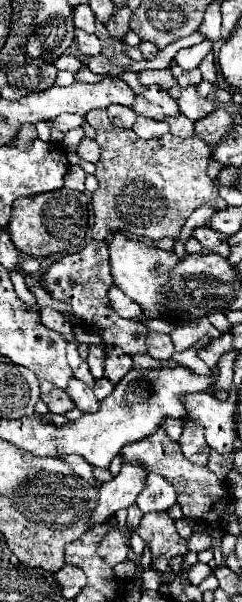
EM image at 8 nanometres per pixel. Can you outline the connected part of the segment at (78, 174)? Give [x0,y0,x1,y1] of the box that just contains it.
[66,166,86,192]

